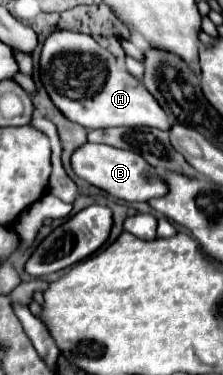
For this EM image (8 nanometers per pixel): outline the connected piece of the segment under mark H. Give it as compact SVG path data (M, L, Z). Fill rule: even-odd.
M74 31L52 33L44 43L40 65L42 83L50 99L70 121L88 129L156 127L170 131L168 115L162 111L158 101L122 67L122 63L114 59L112 53L102 49L90 35ZM92 85L100 85L100 89L88 97Z

